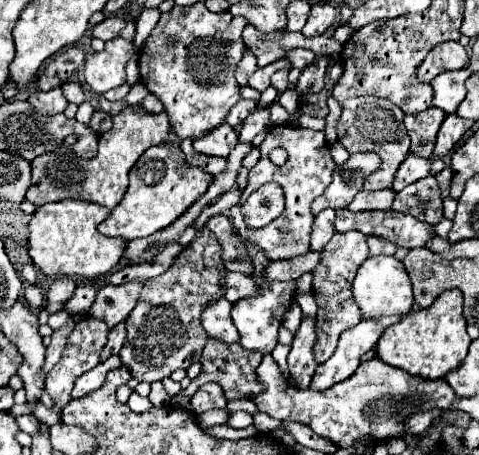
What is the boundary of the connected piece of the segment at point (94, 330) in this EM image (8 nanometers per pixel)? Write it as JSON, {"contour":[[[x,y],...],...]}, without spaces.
{"contour":[[[84,317],[76,327],[74,331],[70,333],[68,337],[68,343],[66,343],[66,349],[62,353],[62,359],[54,365],[54,369],[46,375],[46,391],[48,395],[52,397],[54,405],[58,409],[66,407],[66,403],[72,399],[70,397],[70,391],[74,387],[74,381],[84,375],[86,371],[90,371],[92,367],[98,365],[100,361],[100,353],[106,345],[106,337],[108,337],[108,329],[106,329],[106,323],[100,321],[100,319],[94,319],[94,317]]]}

